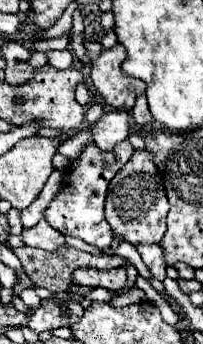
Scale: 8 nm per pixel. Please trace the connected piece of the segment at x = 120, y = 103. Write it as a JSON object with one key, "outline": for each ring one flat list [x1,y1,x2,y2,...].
{"outline":[[112,46,104,50,94,62,92,62,92,84,102,94,106,104,110,104,116,110,130,112,136,96,144,94,146,86,142,80,130,78,122,72,122,62,126,58,124,46]]}

